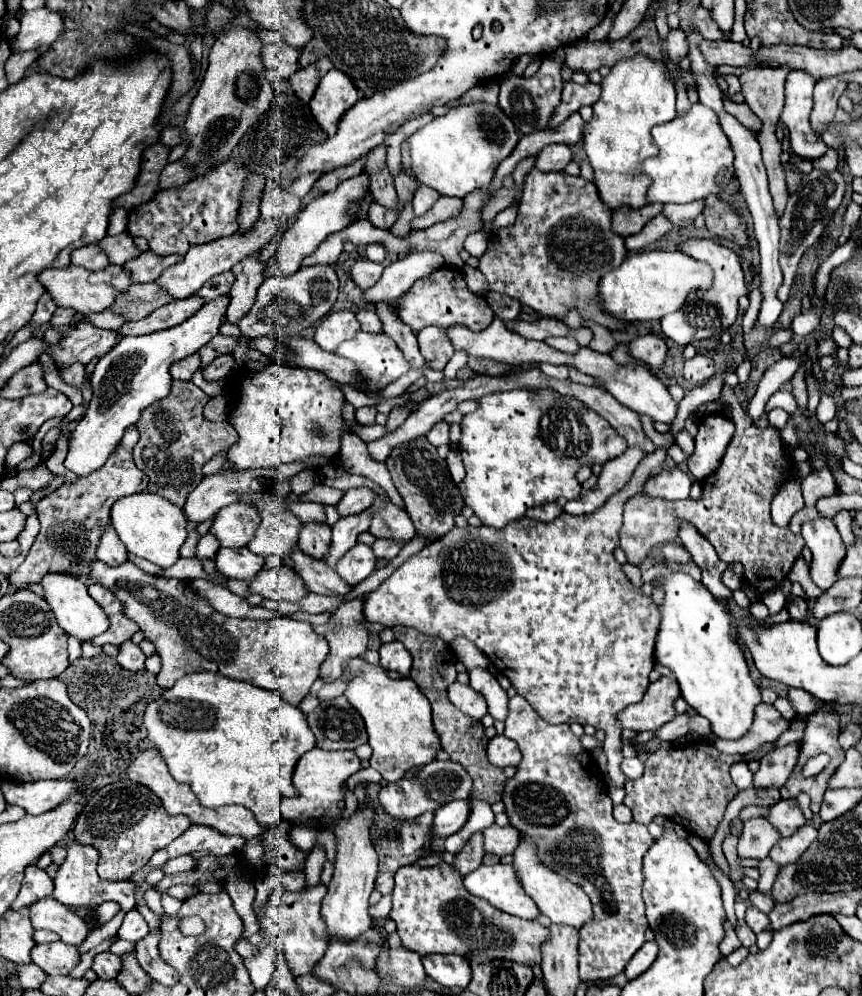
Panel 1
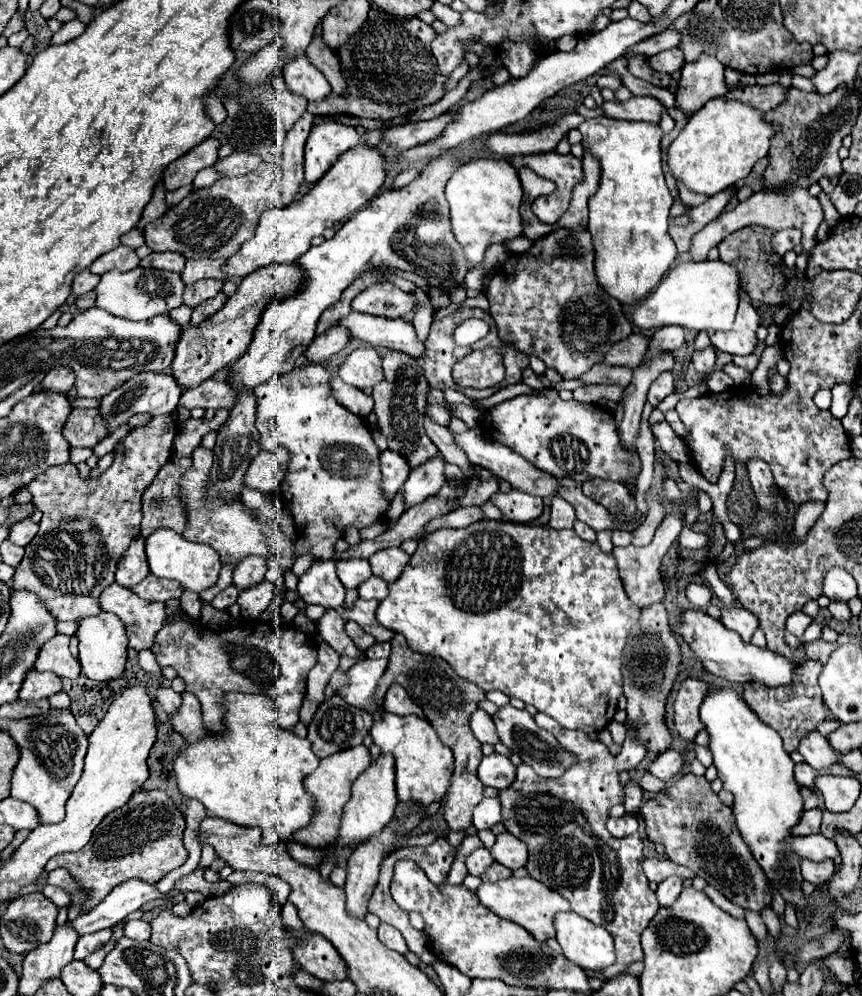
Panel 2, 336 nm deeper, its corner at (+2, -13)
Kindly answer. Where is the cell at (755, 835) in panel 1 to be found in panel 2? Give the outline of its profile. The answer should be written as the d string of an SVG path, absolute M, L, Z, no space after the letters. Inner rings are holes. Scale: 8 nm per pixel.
M811 834L811 836L801 836L801 838L791 836L787 840L787 844L791 846L793 852L797 852L797 856L813 860L813 862L821 862L821 860L839 856L835 842L827 840L823 834Z

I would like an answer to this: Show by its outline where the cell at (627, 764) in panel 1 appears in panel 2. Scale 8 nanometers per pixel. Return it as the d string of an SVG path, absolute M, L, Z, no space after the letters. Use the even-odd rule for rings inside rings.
M643 772L643 776L639 778L639 786L643 788L643 790L647 790L647 792L661 792L663 790L663 786L665 786L665 782L663 780L659 780L659 778L655 778L653 774L649 774L649 772Z

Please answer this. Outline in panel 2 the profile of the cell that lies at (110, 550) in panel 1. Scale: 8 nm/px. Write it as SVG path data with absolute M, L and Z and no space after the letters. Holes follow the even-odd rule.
M139 536L131 542L125 556L119 560L115 578L121 586L129 588L129 586L139 584L147 574L149 574L149 566L147 566L147 558L145 558L145 544L143 544L143 538ZM141 556L143 556L143 566L141 566Z

